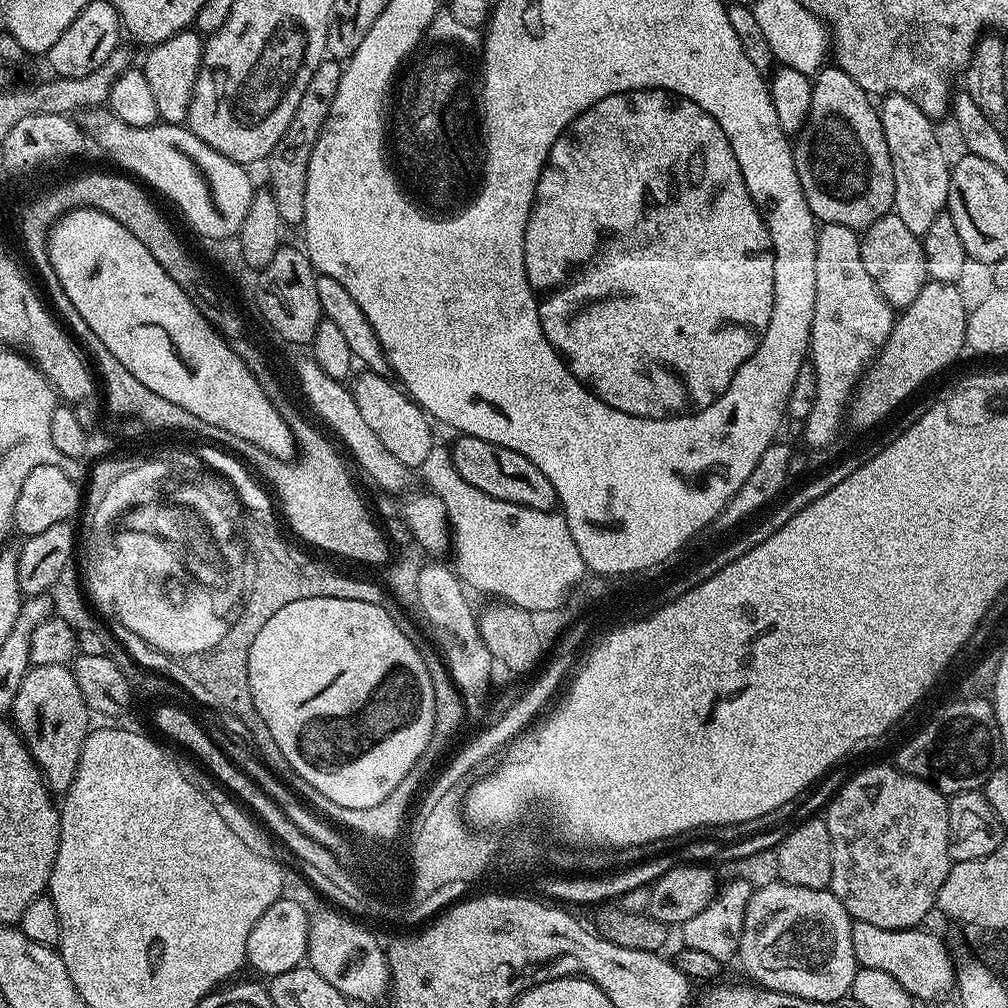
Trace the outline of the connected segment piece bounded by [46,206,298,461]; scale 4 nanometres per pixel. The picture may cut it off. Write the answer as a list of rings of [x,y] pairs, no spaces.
[[[76,206],[57,220],[60,221],[51,225],[46,236],[50,270],[58,274],[66,298],[70,298],[74,310],[86,318],[86,326],[94,330],[106,350],[110,350],[110,354],[114,354],[114,358],[118,358],[118,362],[122,362],[142,386],[154,390],[154,394],[162,394],[162,398],[174,402],[174,406],[198,414],[202,422],[234,434],[237,441],[253,444],[256,447],[253,449],[263,455],[291,461],[298,452],[296,439],[292,436],[293,425],[278,414],[254,374],[250,374],[244,359],[231,343],[227,344],[220,337],[223,335],[206,319],[200,305],[190,299],[186,289],[178,286],[158,262],[154,262],[154,254],[150,254],[150,250],[146,250],[146,246],[122,226],[122,222],[114,222],[110,214],[97,208]]]

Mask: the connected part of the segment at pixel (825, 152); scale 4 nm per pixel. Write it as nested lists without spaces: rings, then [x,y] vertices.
[[[825,66],[815,73],[808,122],[794,137],[792,157],[798,170],[798,182],[802,182],[802,194],[806,194],[808,209],[821,225],[841,224],[863,230],[893,211],[894,170],[890,150],[886,146],[886,134],[882,134],[877,105],[873,97],[863,92],[858,82],[854,82],[854,78],[842,69]]]

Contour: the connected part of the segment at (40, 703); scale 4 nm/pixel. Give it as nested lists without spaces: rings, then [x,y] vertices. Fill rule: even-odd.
[[[68,664],[29,667],[12,703],[10,720],[28,747],[32,761],[40,767],[49,792],[53,794],[67,793],[74,782],[82,746],[90,731],[88,716],[88,703],[82,698],[82,690],[78,690],[78,682]]]

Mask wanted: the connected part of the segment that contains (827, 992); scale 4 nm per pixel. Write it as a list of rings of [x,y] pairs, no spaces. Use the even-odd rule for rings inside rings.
[[[783,882],[764,884],[753,891],[750,906],[746,906],[744,929],[740,939],[738,961],[749,981],[770,992],[785,992],[814,1002],[843,1000],[852,991],[857,962],[854,942],[850,942],[852,917],[830,890],[806,890],[806,886],[790,886]]]

